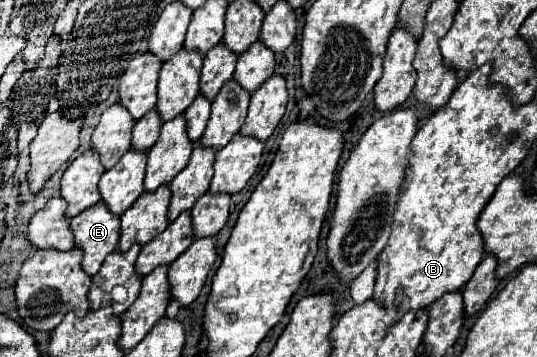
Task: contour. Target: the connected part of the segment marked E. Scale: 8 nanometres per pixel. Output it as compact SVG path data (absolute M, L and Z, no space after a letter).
M103 201L95 203L91 209L85 209L71 219L71 229L75 233L75 245L83 249L83 269L89 275L95 275L103 265L105 257L119 247L121 221L115 213L109 211Z

